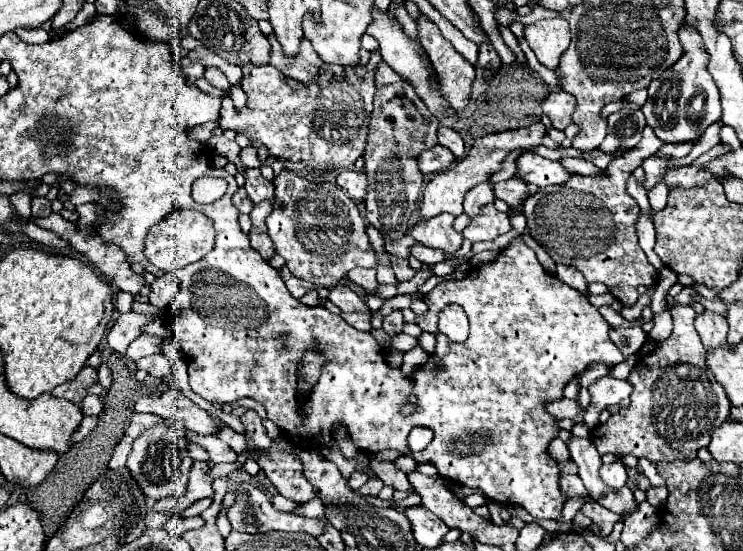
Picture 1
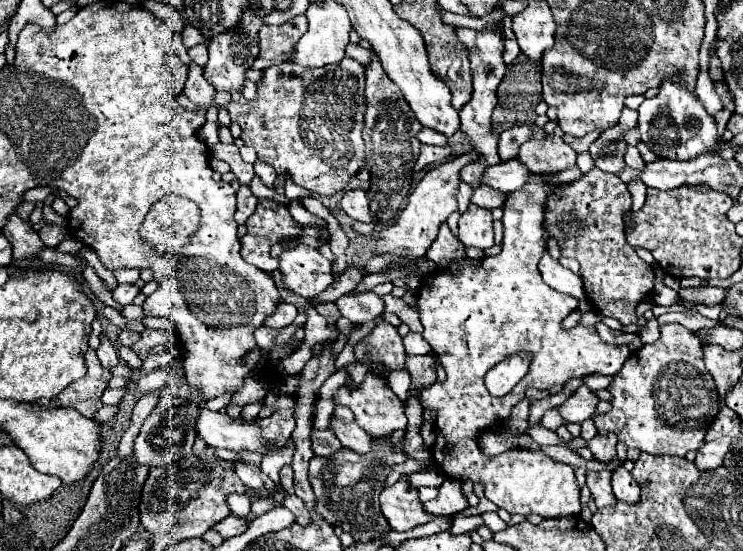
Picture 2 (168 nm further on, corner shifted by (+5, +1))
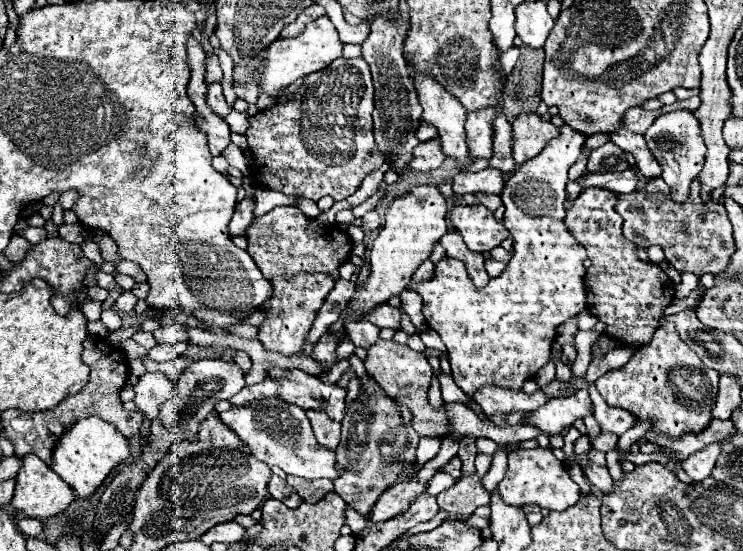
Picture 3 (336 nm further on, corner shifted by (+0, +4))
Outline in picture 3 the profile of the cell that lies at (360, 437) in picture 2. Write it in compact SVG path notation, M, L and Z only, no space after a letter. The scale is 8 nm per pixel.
M268 368L266 378L272 378L280 384L278 396L284 402L296 404L304 410L308 408L322 408L334 420L342 420L342 412L346 412L344 398L346 388L336 384L320 382L316 376L310 376L302 370L282 370L282 368Z

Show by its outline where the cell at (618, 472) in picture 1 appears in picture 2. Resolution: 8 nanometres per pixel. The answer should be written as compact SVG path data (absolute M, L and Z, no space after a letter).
M595 435L591 441L587 441L587 447L595 455L595 459L605 463L605 465L615 457L615 445L617 445L615 435L605 435L605 437L603 435Z

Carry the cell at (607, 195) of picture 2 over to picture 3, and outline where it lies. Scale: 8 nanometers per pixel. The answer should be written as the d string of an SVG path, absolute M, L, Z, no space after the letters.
M586 188L566 212L566 226L576 240L588 250L590 268L584 284L588 294L588 312L606 324L604 334L612 336L620 346L636 348L652 340L664 310L674 300L674 282L652 264L636 258L636 246L622 234L622 218L614 210L616 194L604 188Z

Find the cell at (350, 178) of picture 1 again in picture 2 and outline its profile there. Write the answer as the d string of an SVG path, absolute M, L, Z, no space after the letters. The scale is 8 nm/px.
M361 187L345 191L343 199L341 199L341 207L355 221L363 221L363 223L373 223L375 221L373 215L369 213L369 199L365 195L365 189L361 189Z

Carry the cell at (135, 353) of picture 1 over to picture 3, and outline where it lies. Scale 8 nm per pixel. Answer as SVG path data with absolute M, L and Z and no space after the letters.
M172 322L168 326L160 326L158 330L154 330L154 338L162 344L162 342L188 342L188 332L186 326L180 322Z

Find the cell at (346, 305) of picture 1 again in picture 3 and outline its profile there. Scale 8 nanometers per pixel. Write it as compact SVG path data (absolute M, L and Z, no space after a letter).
M382 304L378 308L374 308L370 314L366 314L366 318L378 326L378 328L394 328L394 330L402 330L400 320L402 320L402 312L398 308L392 308L390 304Z

